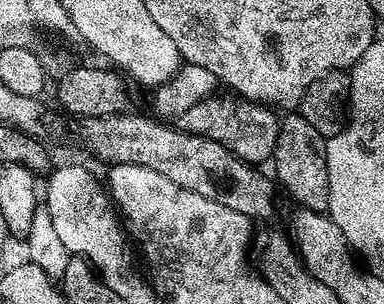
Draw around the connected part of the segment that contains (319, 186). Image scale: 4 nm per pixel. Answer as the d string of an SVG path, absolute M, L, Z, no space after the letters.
M286 114L281 117L276 138L276 150L272 157L273 175L277 183L286 187L286 192L295 200L298 208L313 212L326 212L328 206L328 162L326 161L327 137L312 126L301 114Z

